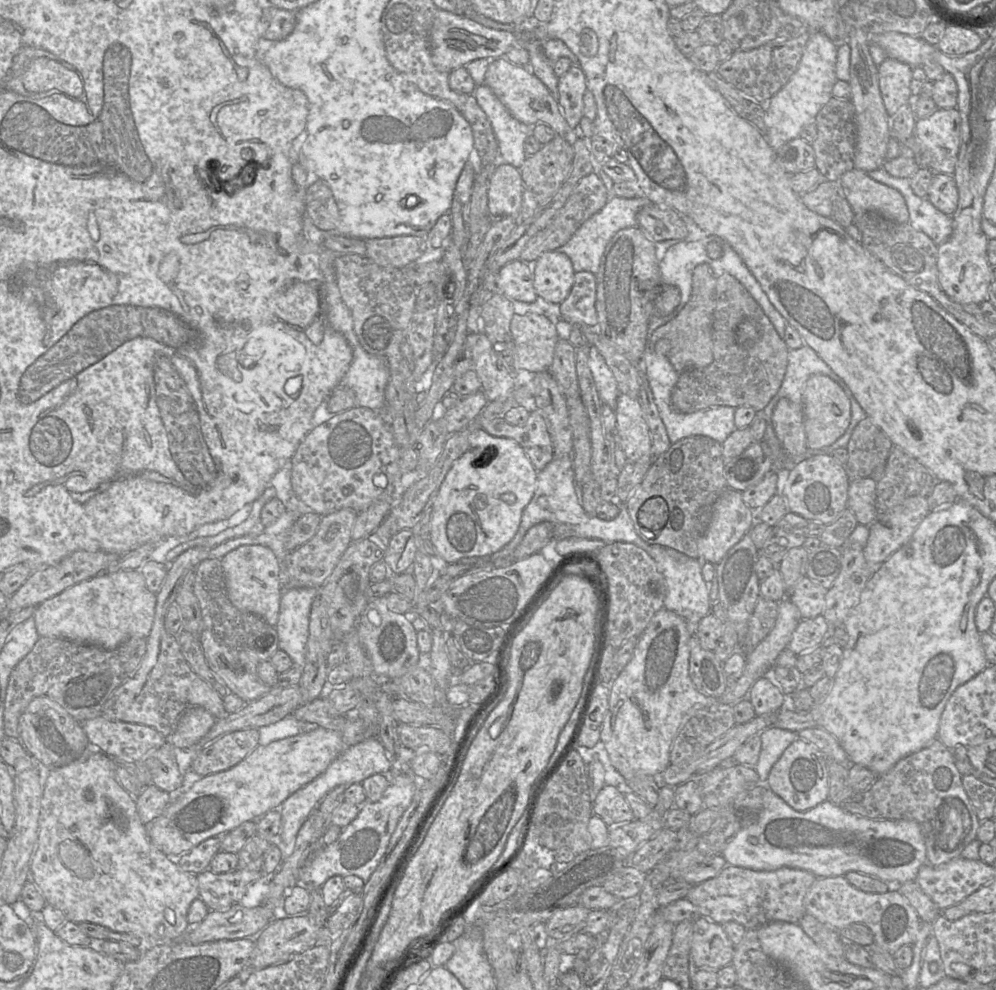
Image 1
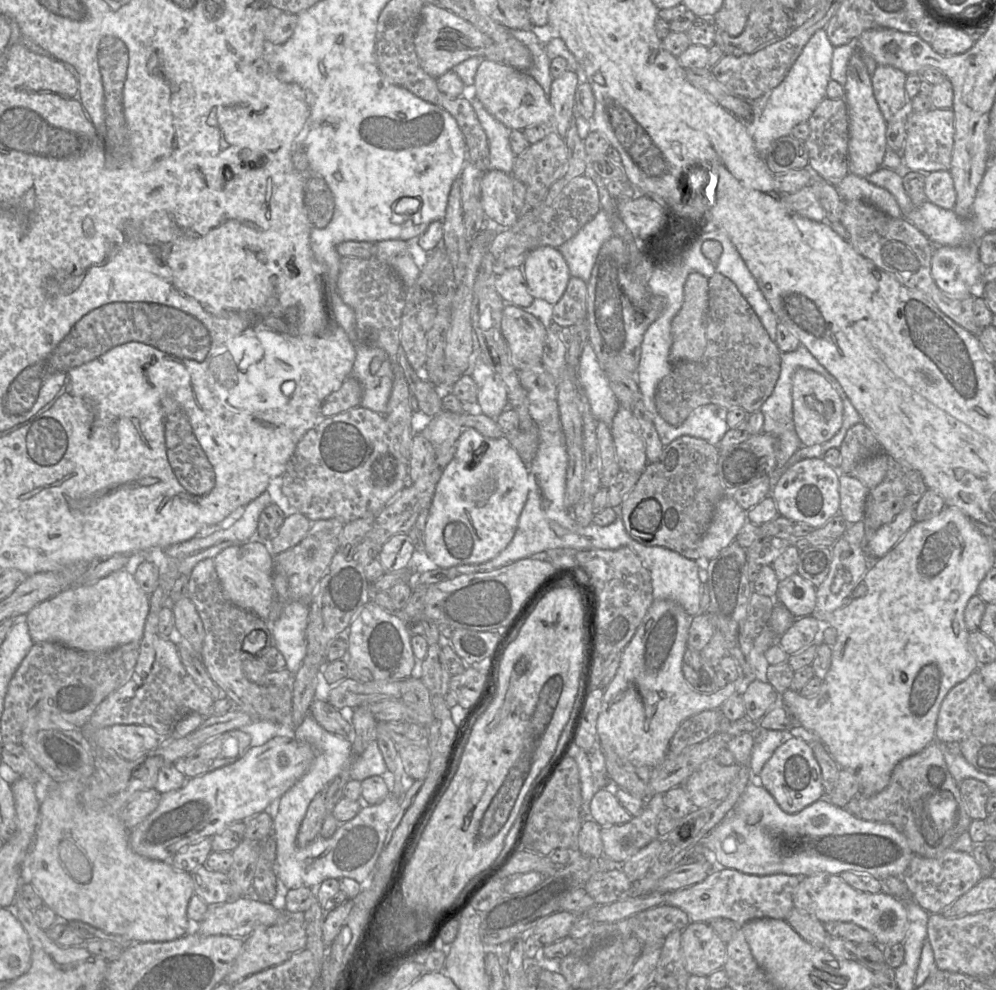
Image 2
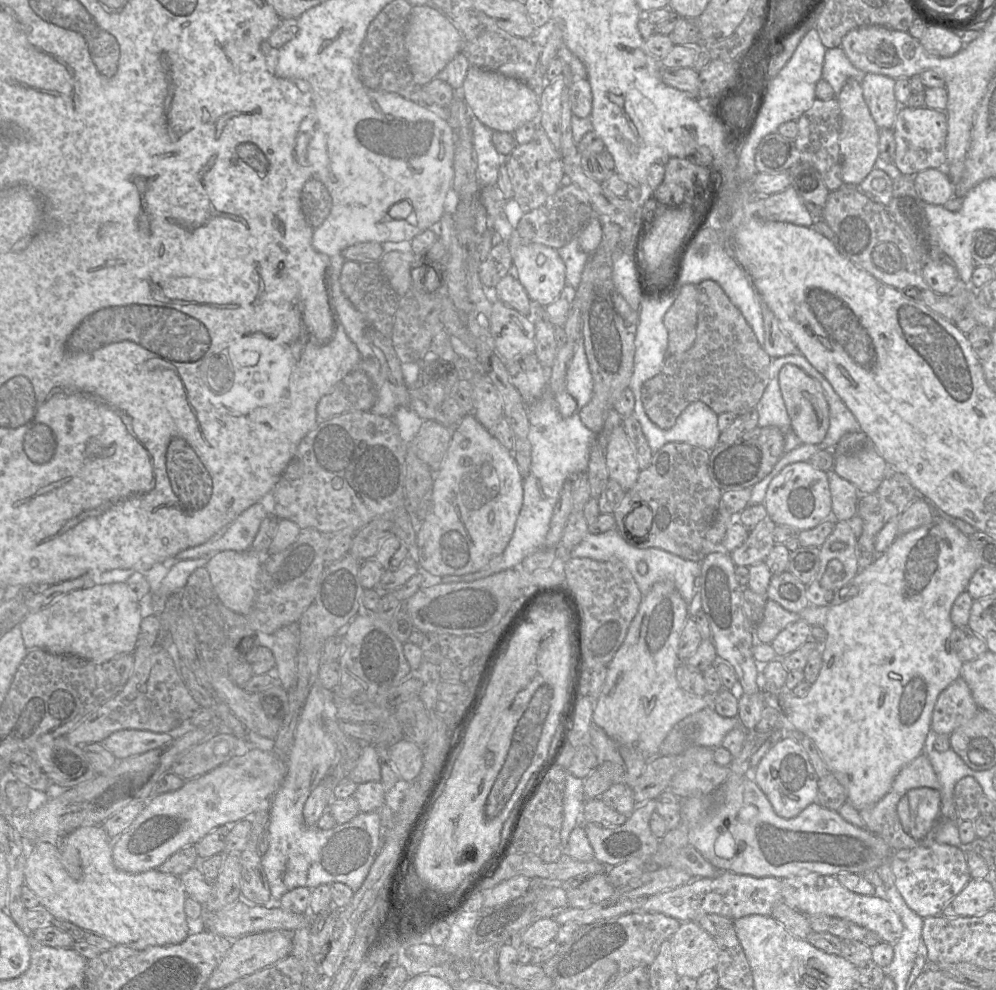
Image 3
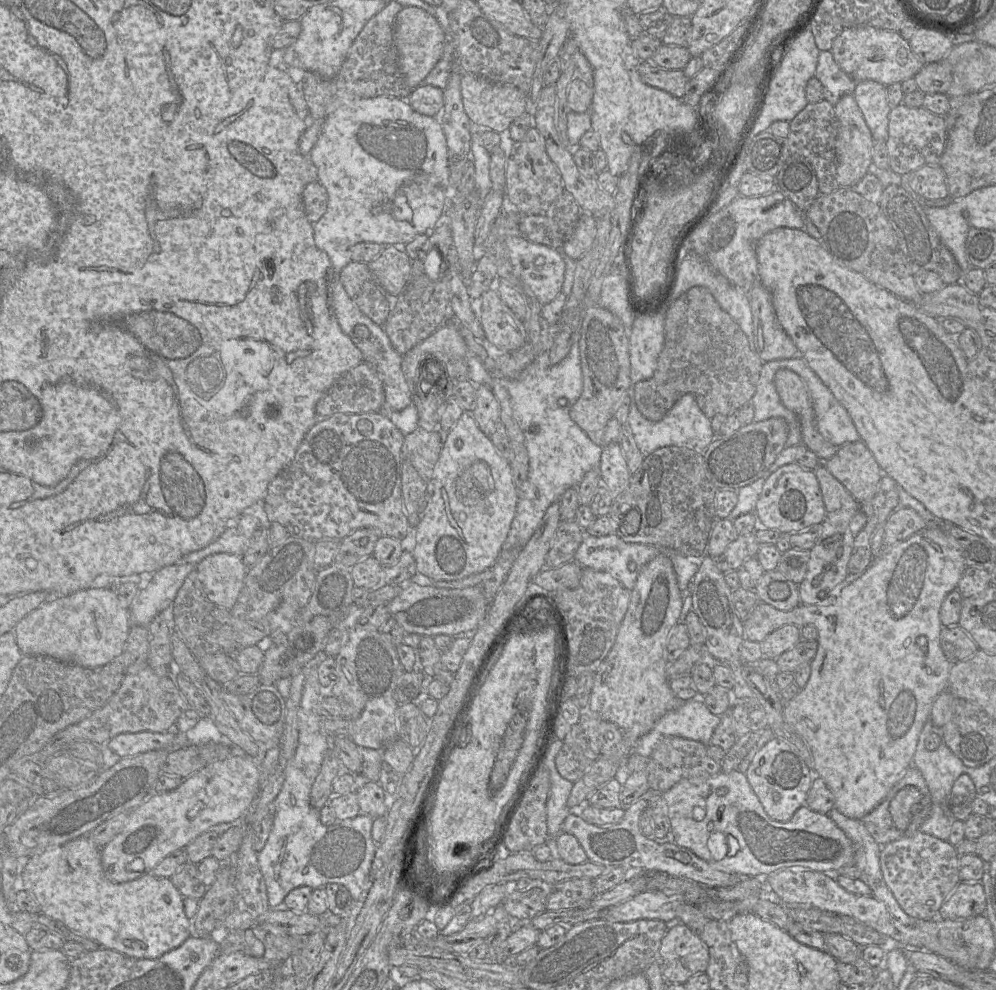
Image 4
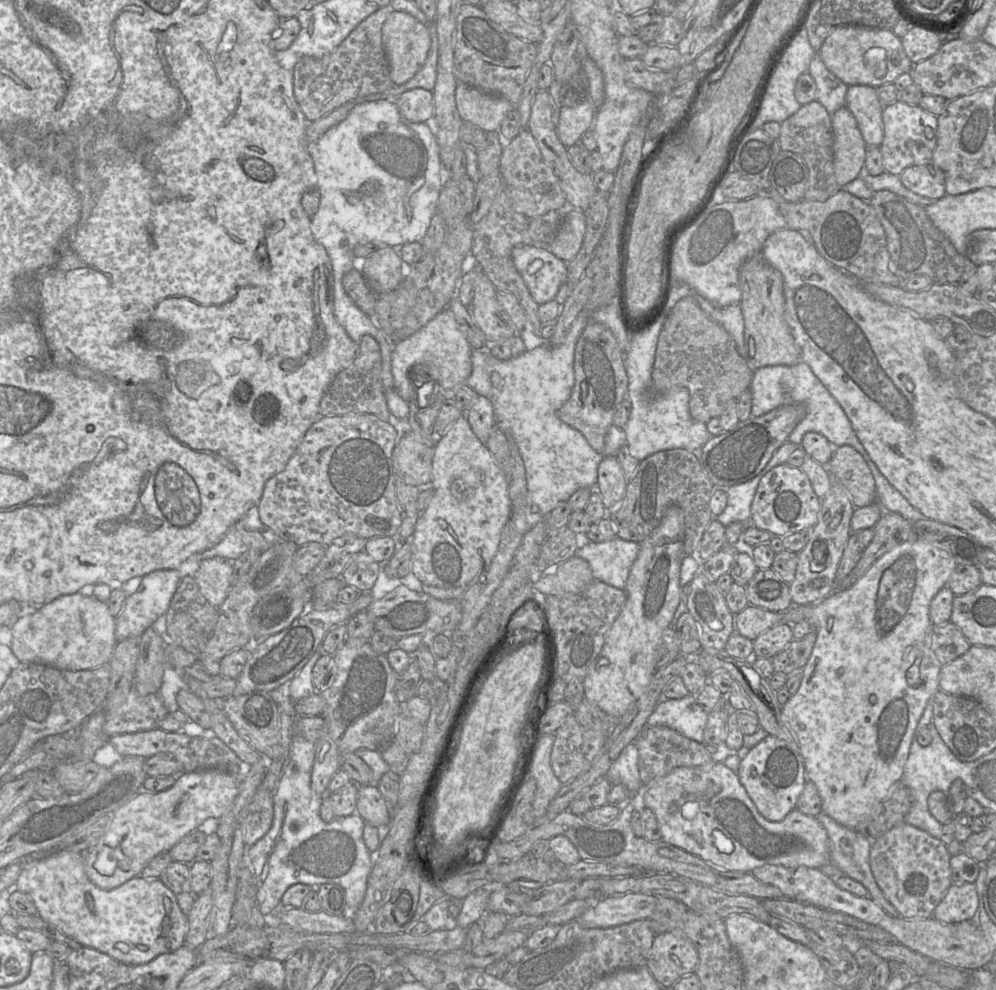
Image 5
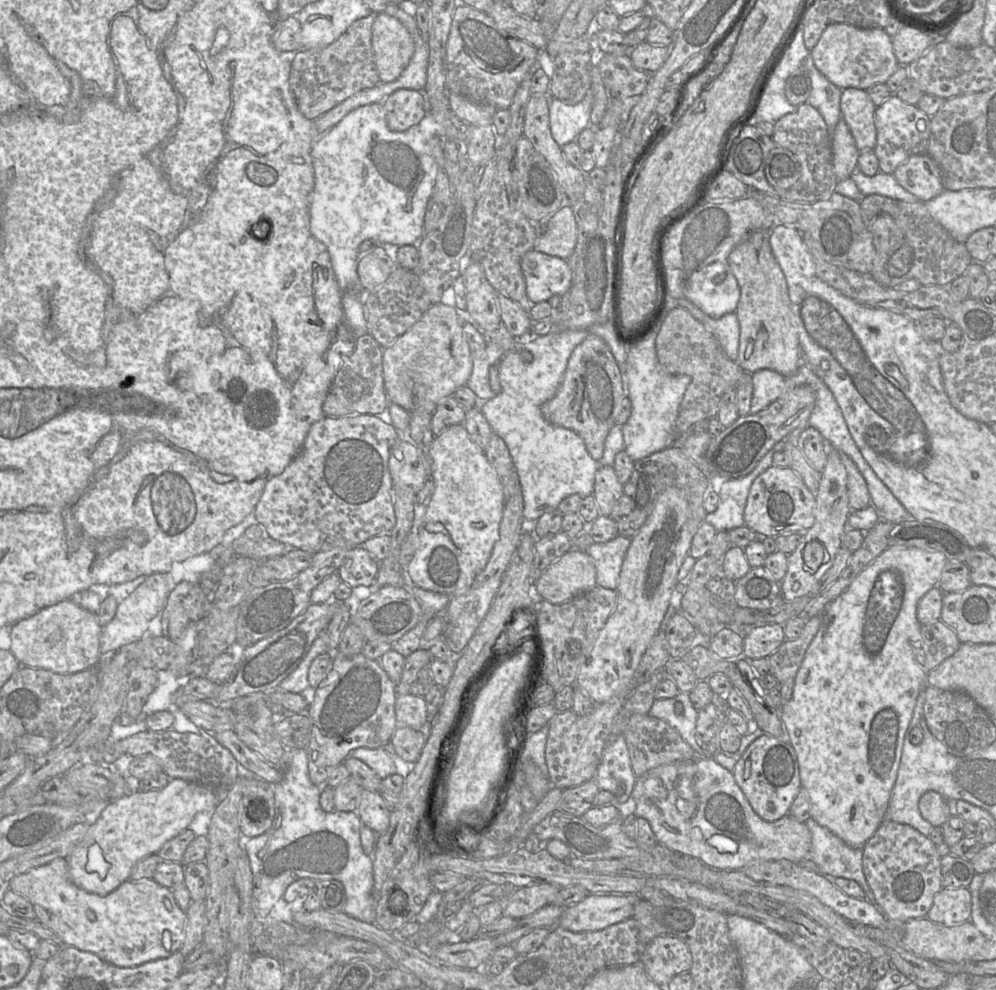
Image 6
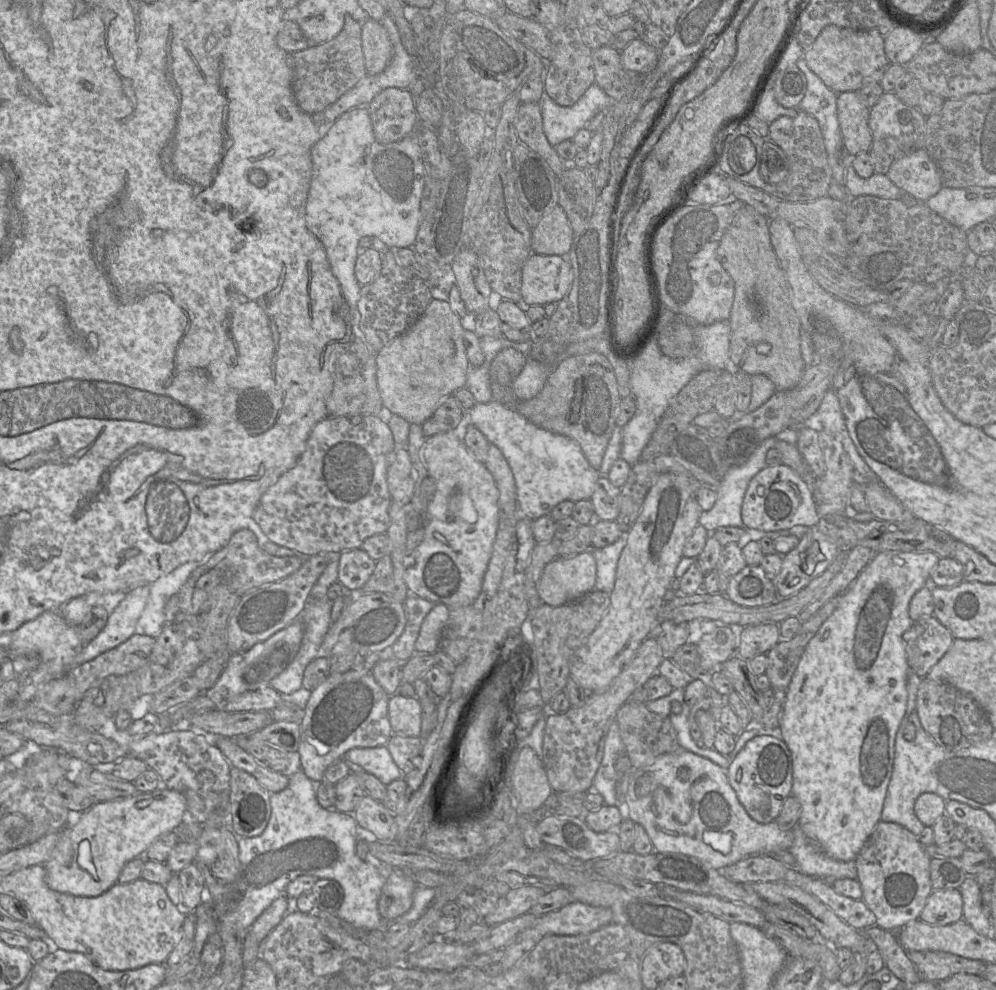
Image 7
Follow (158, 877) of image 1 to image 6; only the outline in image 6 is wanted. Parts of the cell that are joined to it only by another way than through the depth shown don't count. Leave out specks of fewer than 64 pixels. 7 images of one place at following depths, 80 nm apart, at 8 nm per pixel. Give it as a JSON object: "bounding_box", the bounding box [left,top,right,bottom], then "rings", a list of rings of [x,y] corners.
{"bounding_box":[9,858,186,967],"rings":[[[57,858],[45,865],[35,867],[23,874],[15,876],[9,883],[9,890],[27,898],[36,912],[36,919],[44,926],[51,929],[67,946],[94,953],[101,959],[115,966],[134,967],[150,961],[170,957],[181,949],[185,940],[186,913],[178,906],[172,890],[157,883],[152,878],[139,880],[128,879],[111,893],[107,895],[98,895],[90,893],[73,883],[69,876],[66,858]]]}

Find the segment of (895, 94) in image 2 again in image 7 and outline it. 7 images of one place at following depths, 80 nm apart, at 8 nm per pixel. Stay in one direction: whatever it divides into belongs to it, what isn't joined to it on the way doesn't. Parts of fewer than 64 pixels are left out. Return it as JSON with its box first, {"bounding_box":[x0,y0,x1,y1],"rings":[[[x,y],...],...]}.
{"bounding_box":[837,91,872,156],"rings":[[[858,91],[837,94],[837,116],[845,153],[855,156],[868,152],[872,145],[870,108],[860,100]]]}

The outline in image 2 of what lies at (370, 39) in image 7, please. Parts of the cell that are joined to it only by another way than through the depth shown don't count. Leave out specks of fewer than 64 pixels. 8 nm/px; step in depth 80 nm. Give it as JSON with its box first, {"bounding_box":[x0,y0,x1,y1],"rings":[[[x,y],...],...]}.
{"bounding_box":[414,4,492,79],"rings":[[[432,4],[423,6],[414,45],[420,65],[429,76],[437,79],[469,58],[485,58],[492,44],[490,37],[449,10]]]}

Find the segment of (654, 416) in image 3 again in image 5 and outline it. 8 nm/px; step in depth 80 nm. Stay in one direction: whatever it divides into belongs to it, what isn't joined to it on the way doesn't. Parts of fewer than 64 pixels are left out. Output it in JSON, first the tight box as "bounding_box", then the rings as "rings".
{"bounding_box":[651,296,754,423],"rings":[[[692,296],[682,298],[668,313],[668,316],[663,324],[662,330],[658,337],[655,362],[652,371],[651,387],[657,394],[665,394],[673,388],[685,387],[689,390],[689,412],[692,418],[696,421],[707,423],[714,417],[720,417],[729,404],[738,400],[740,395],[750,388],[754,371],[748,366],[746,360],[739,353],[736,344],[730,334],[716,321],[714,321],[708,314],[706,314],[698,305],[697,301]]]}

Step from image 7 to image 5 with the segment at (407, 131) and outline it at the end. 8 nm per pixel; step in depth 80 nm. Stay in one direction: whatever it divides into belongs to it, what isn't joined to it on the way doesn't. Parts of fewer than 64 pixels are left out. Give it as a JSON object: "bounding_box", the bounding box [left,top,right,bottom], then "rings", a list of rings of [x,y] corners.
{"bounding_box":[395,88,434,123],"rings":[[[415,88],[403,92],[395,99],[400,115],[407,121],[421,123],[434,117],[432,91]]]}

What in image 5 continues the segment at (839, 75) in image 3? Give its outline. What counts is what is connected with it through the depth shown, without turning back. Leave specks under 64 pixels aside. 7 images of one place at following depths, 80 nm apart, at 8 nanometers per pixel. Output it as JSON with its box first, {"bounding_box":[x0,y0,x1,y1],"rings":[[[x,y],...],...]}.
{"bounding_box":[807,52,849,115],"rings":[[[816,52],[807,71],[816,83],[815,100],[821,103],[830,115],[846,106],[846,93],[849,85],[830,72]]]}

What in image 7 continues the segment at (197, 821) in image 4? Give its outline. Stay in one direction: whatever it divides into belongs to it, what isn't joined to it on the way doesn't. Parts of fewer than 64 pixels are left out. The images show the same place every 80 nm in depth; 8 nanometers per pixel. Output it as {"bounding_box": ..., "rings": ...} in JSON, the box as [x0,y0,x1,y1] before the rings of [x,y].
{"bounding_box":[44,786,186,896],"rings":[[[163,786],[157,790],[112,801],[95,802],[62,828],[50,858],[44,864],[45,882],[54,891],[75,896],[99,896],[118,882],[124,865],[144,856],[160,835],[183,823],[186,796]]]}

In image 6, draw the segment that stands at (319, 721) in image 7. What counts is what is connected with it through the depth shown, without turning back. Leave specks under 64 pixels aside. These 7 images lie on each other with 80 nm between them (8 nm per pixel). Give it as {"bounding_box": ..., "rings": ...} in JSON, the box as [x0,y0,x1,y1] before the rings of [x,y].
{"bounding_box":[307,653,397,787],"rings":[[[333,653],[332,669],[316,689],[314,701],[308,708],[311,719],[307,747],[308,770],[311,781],[323,787],[333,769],[359,747],[386,746],[397,728],[395,702],[396,686],[377,660],[359,653],[352,657]]]}

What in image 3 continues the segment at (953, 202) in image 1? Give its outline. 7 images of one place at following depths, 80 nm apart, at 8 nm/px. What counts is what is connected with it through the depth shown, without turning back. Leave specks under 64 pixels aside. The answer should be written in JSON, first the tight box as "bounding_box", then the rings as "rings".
{"bounding_box":[914,168,954,205],"rings":[[[928,168],[914,175],[914,186],[923,202],[943,205],[954,196],[954,185],[944,168]]]}

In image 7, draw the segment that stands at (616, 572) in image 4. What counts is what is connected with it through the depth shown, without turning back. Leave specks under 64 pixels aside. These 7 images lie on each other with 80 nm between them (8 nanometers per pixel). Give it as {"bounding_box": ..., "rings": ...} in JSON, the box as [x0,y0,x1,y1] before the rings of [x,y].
{"bounding_box":[590,535,626,594],"rings":[[[622,535],[614,543],[603,548],[590,547],[596,563],[595,589],[610,594],[615,585],[618,560],[626,545],[626,536]]]}

